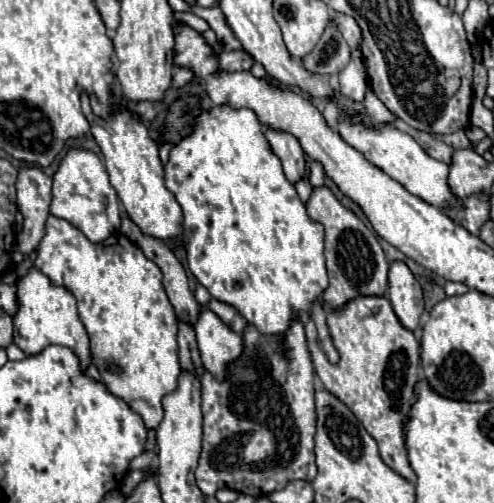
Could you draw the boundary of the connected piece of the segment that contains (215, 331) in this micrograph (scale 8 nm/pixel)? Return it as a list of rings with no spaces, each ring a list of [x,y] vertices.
[[[202,306],[198,314],[194,330],[204,368],[222,380],[226,376],[226,366],[242,354],[242,336],[226,328],[206,306]]]

